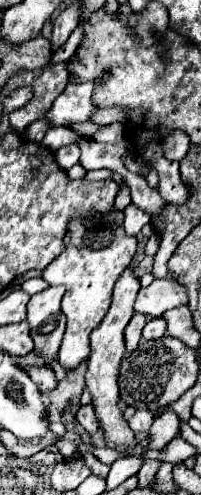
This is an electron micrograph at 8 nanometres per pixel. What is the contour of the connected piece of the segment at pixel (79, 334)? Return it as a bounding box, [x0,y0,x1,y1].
[41,210,137,370]

